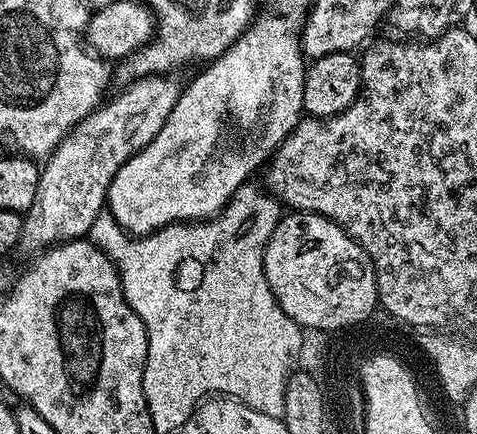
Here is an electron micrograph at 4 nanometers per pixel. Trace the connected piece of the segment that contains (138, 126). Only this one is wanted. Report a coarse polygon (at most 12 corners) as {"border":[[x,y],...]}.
{"border":[[135,80],[41,164],[21,250],[89,236],[183,84]]}

